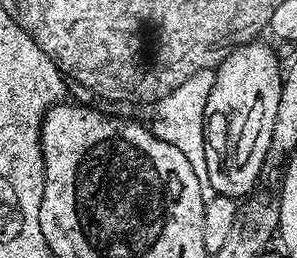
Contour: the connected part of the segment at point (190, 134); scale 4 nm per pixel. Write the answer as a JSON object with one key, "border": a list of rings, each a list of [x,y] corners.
{"border":[[[207,67],[197,71],[191,79],[175,87],[166,97],[153,104],[152,123],[150,130],[162,141],[173,144],[176,149],[181,149],[186,159],[193,166],[197,174],[198,185],[201,186],[205,200],[210,200],[215,195],[213,185],[210,184],[209,173],[206,168],[205,129],[207,127],[207,102],[210,89],[214,89],[216,73],[213,68]]]}

